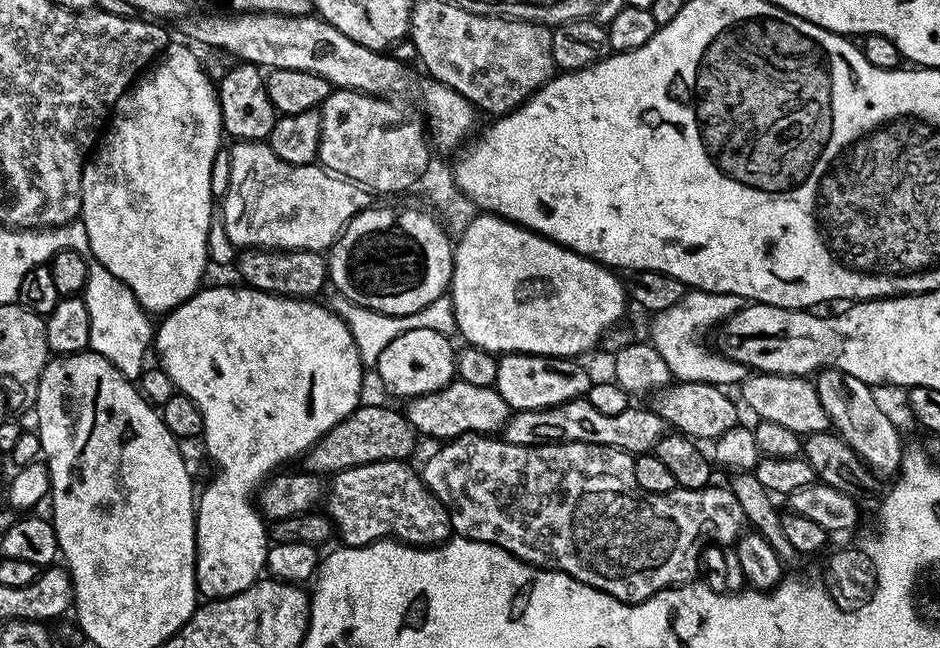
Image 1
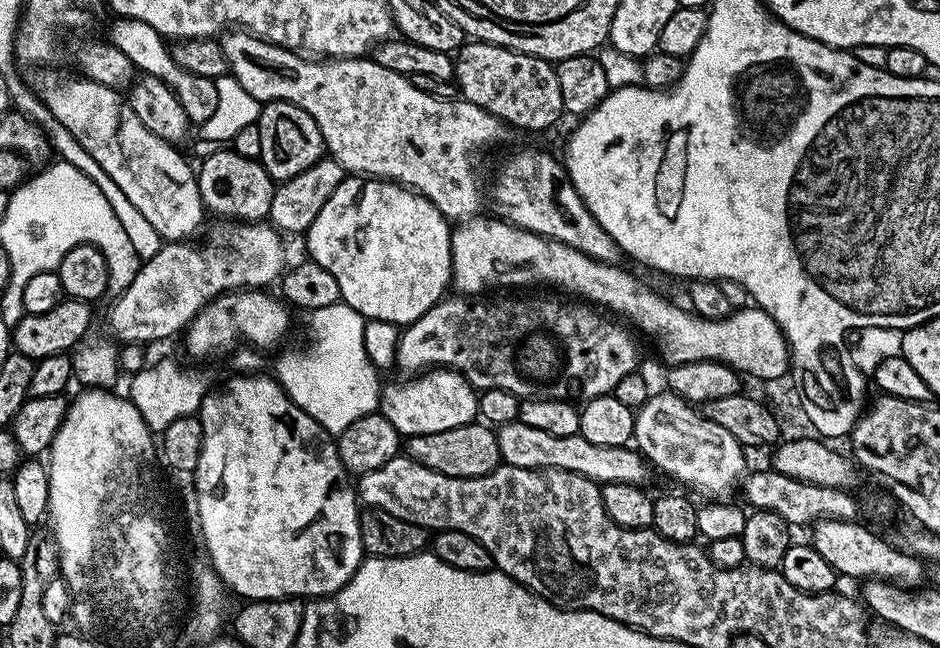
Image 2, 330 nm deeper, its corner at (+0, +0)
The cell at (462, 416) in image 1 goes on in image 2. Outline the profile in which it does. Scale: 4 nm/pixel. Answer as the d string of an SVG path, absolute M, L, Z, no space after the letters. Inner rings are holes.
M520 420L499 425L496 432L500 455L503 463L515 468L557 468L566 472L577 472L603 486L610 482L630 482L647 485L650 465L635 447L594 446L594 442L586 442L579 434L559 436L546 434L546 430L538 430L534 426L526 426Z

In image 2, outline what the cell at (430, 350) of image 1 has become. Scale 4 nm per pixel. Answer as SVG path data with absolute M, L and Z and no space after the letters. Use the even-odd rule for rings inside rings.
M433 368L411 378L404 378L401 384L385 383L380 394L378 410L388 419L390 426L394 426L394 430L400 432L401 437L438 434L438 430L454 430L454 426L466 426L477 419L478 392L461 372L456 372L453 368Z

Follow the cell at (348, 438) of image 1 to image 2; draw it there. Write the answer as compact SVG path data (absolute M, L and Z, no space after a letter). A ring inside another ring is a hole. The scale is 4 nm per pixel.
M483 422L454 426L454 430L438 430L438 434L418 434L407 437L402 444L403 455L416 464L426 466L450 478L478 478L490 474L502 463L496 432Z

